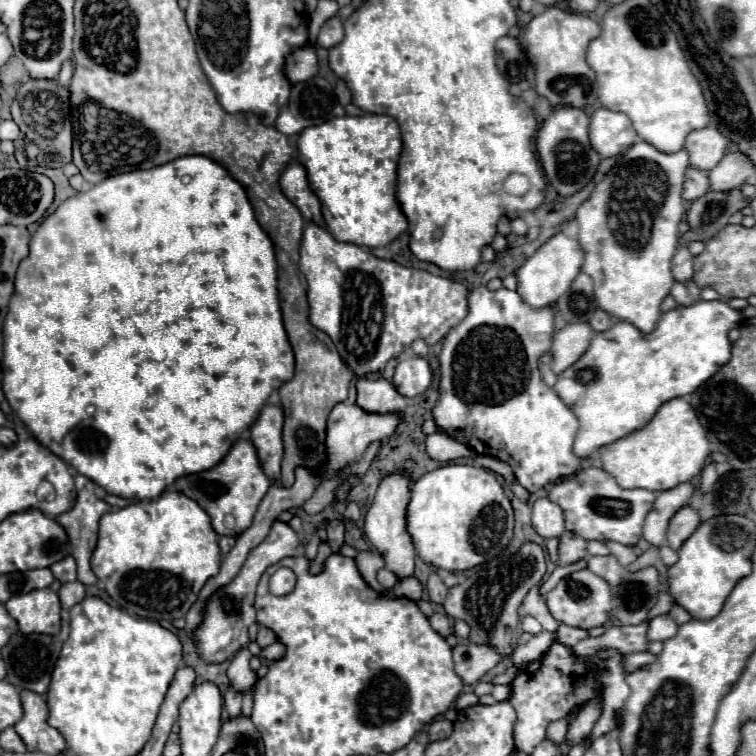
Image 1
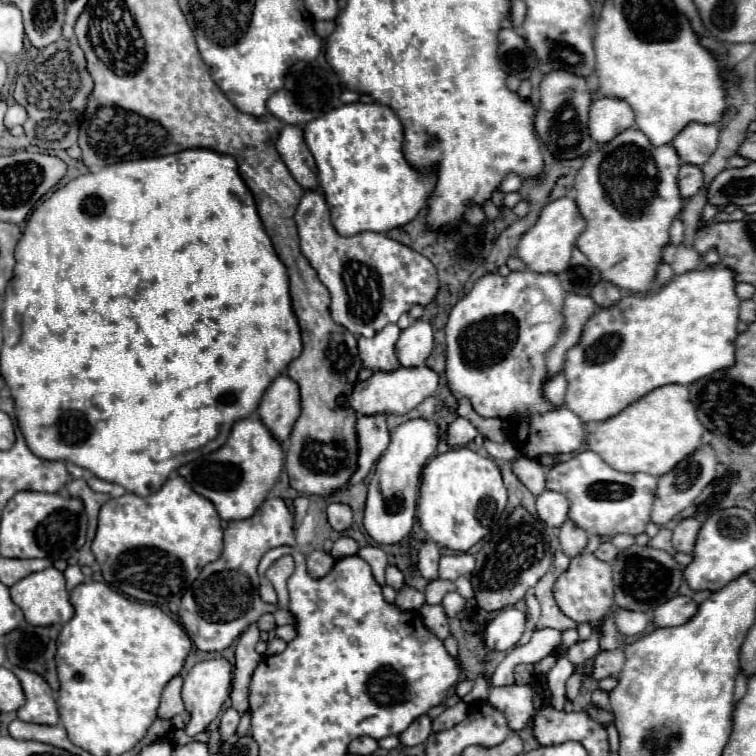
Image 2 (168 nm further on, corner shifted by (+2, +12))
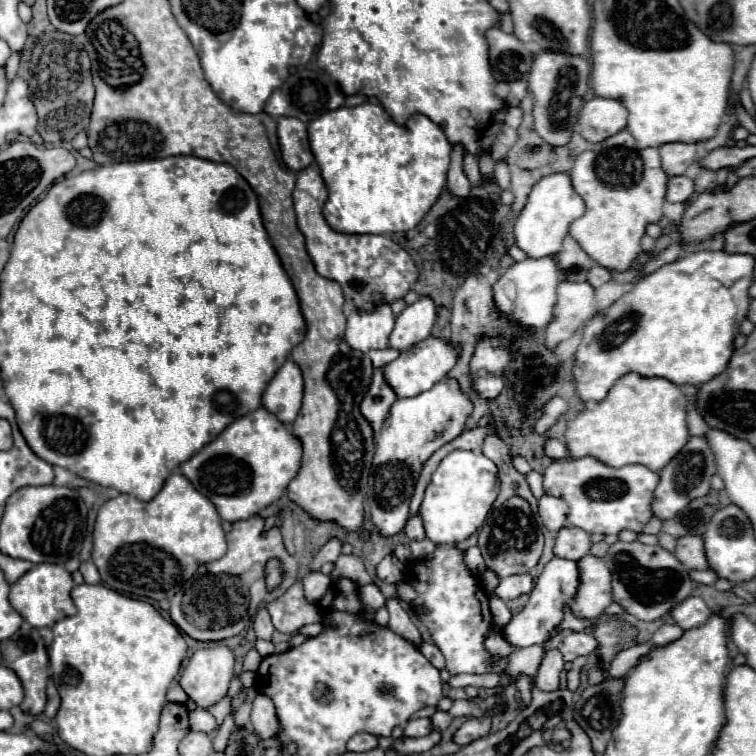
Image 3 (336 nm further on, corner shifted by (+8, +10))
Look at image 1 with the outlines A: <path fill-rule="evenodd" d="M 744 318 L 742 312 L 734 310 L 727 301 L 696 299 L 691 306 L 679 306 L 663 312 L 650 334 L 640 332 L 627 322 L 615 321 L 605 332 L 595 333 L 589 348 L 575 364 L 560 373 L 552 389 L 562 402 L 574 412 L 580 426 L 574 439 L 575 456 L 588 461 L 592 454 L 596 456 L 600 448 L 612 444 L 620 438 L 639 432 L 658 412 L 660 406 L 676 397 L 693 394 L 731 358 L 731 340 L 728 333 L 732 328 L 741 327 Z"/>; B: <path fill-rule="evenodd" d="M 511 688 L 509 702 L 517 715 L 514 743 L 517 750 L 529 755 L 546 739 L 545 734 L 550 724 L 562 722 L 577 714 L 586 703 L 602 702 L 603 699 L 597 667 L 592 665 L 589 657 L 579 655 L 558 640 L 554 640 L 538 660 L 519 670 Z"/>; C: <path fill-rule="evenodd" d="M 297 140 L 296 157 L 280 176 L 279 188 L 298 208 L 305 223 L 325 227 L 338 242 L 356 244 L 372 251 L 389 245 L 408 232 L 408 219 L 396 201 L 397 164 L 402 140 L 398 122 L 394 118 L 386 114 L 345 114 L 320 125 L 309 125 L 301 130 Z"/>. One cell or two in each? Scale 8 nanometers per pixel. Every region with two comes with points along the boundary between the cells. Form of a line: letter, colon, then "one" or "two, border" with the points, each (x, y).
A: one
B: one
C: two, border (294, 160), (305, 169), (307, 184), (319, 199), (321, 216), (325, 226)

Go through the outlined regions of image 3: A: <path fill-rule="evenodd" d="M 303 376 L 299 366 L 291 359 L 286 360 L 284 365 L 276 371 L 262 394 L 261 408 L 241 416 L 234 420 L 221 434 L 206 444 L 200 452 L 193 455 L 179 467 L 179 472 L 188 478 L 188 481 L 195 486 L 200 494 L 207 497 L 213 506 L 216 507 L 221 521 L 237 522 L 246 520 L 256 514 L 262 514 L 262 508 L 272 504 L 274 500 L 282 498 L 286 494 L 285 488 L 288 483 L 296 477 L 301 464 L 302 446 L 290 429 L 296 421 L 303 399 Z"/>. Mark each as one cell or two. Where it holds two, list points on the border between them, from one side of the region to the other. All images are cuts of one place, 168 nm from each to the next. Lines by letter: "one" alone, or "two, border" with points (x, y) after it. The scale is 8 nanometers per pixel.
A: two, border (261, 407), (270, 411), (280, 421), (289, 426)

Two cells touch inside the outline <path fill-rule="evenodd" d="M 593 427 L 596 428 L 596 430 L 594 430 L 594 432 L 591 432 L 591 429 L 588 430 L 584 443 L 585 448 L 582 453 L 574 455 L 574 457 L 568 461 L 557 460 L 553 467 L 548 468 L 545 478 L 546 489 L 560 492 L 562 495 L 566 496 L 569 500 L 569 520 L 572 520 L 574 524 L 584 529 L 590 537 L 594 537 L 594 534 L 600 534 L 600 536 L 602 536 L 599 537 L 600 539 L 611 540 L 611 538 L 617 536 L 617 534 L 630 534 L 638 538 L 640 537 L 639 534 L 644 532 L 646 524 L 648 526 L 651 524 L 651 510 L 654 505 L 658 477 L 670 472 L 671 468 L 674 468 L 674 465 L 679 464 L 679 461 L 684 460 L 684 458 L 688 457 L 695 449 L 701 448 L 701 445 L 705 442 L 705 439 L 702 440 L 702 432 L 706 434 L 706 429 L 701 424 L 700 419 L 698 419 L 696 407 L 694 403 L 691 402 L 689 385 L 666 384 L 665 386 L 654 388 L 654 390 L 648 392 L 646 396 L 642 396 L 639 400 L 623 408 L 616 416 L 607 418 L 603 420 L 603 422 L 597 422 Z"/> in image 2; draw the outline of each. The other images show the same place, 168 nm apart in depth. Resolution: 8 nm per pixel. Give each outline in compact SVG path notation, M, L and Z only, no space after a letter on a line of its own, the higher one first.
M666 384L654 388L646 396L623 408L616 416L597 422L594 432L588 430L584 446L596 452L602 460L618 472L645 472L654 477L670 472L695 449L701 448L702 432L706 429L698 419L690 399L689 385Z
M584 448L582 453L574 455L571 460L557 460L553 467L549 467L545 478L546 489L560 492L569 500L569 520L584 529L590 537L600 534L600 539L611 540L617 534L630 534L636 538L644 532L646 524L651 524L651 510L654 505L658 477L645 472L625 473L608 466L596 452Z

